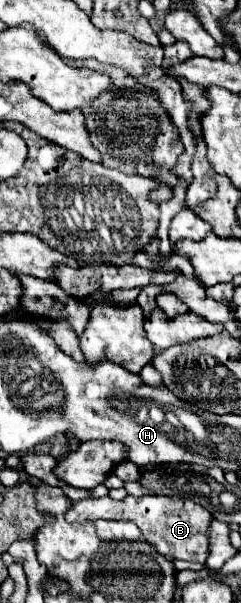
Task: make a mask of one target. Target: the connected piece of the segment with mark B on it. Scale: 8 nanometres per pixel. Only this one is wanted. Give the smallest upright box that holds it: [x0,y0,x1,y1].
[66,496,214,564]

